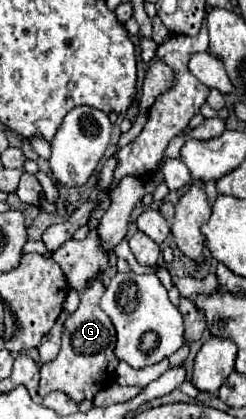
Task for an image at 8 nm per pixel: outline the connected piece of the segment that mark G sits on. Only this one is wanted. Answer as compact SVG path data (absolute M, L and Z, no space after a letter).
M95 279L81 293L81 303L77 311L71 313L63 325L63 335L61 335L63 345L57 359L41 365L41 383L39 383L41 397L45 397L51 391L63 391L75 403L81 403L85 399L91 401L95 393L105 389L107 381L113 379L115 369L119 365L119 359L113 355L117 339L115 339L115 327L111 319L99 307L99 299L103 291L105 291L105 285L99 279Z

